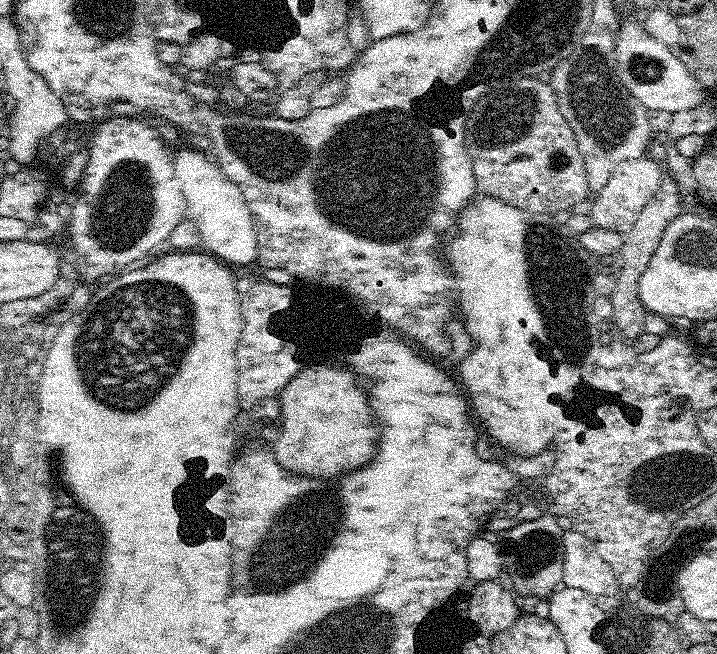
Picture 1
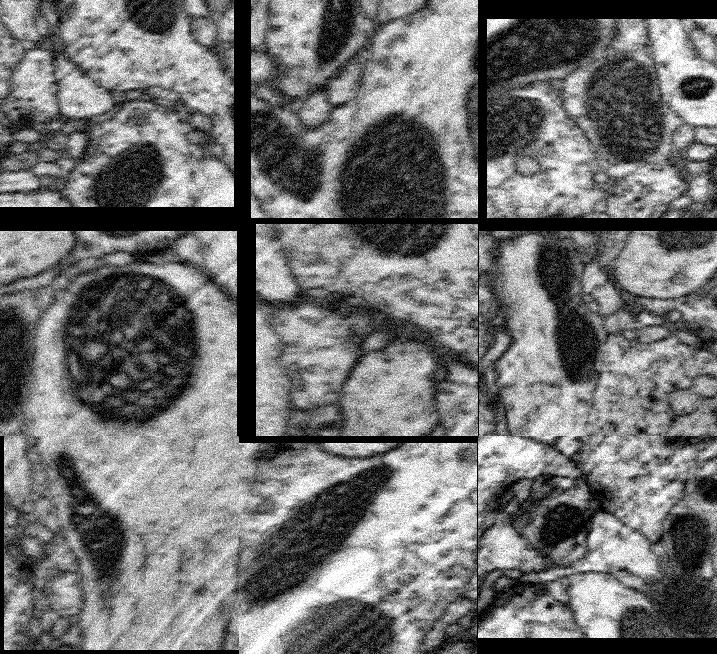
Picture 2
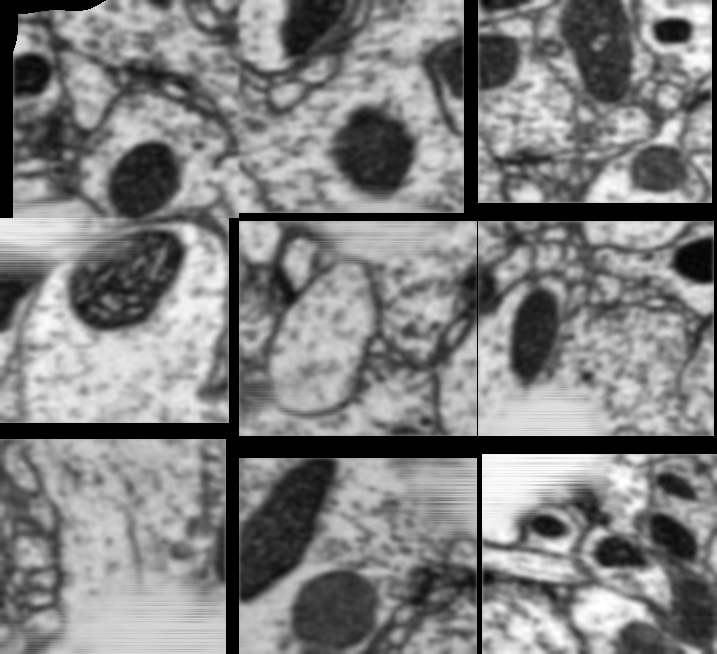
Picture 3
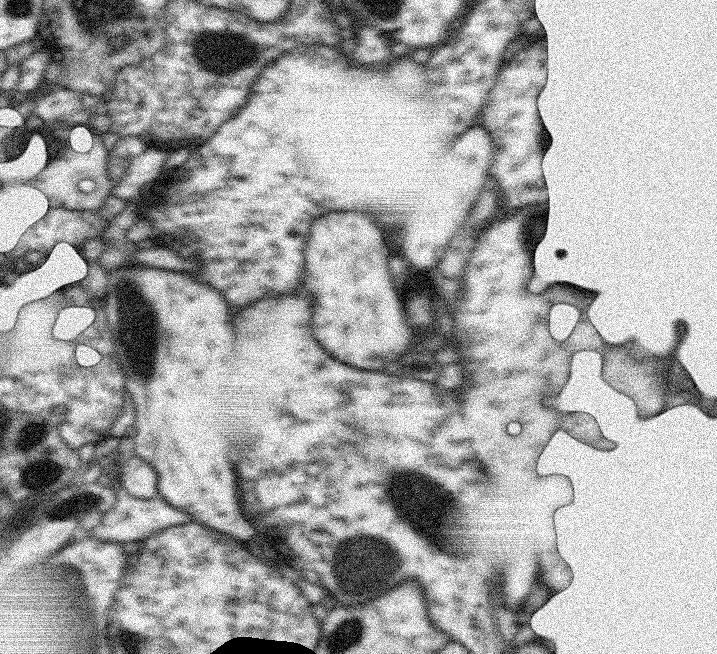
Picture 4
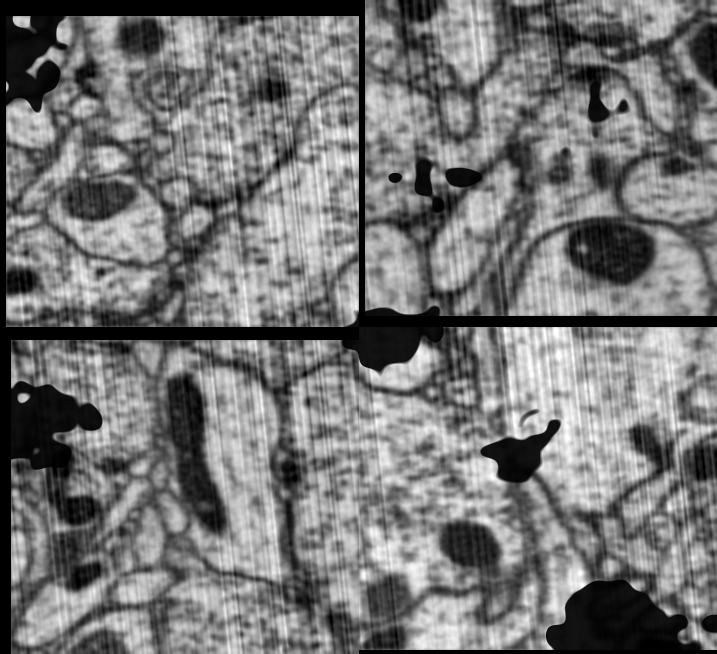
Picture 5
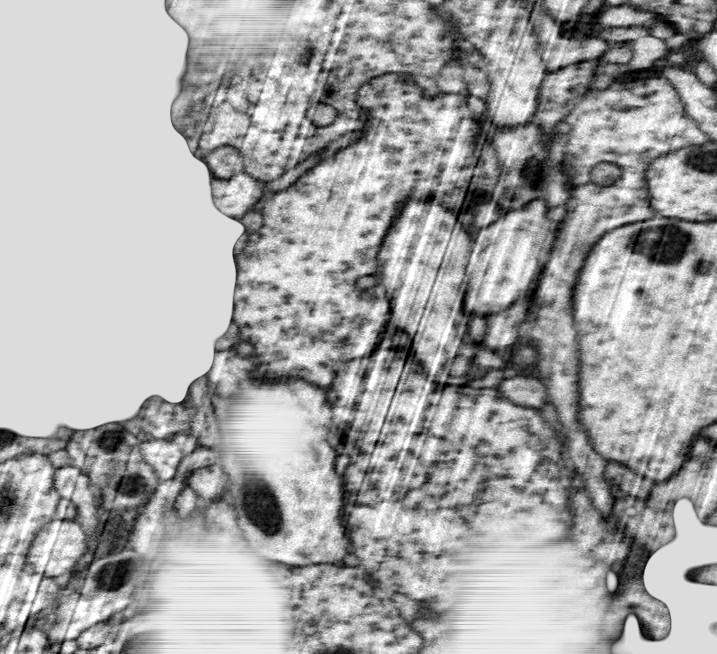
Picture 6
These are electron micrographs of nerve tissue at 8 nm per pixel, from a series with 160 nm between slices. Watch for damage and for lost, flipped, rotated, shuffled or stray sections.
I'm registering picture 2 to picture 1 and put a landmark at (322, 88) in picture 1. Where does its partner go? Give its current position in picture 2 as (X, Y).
(349, 75)

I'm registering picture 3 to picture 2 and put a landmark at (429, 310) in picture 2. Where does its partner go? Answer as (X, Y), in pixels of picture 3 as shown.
(387, 259)

